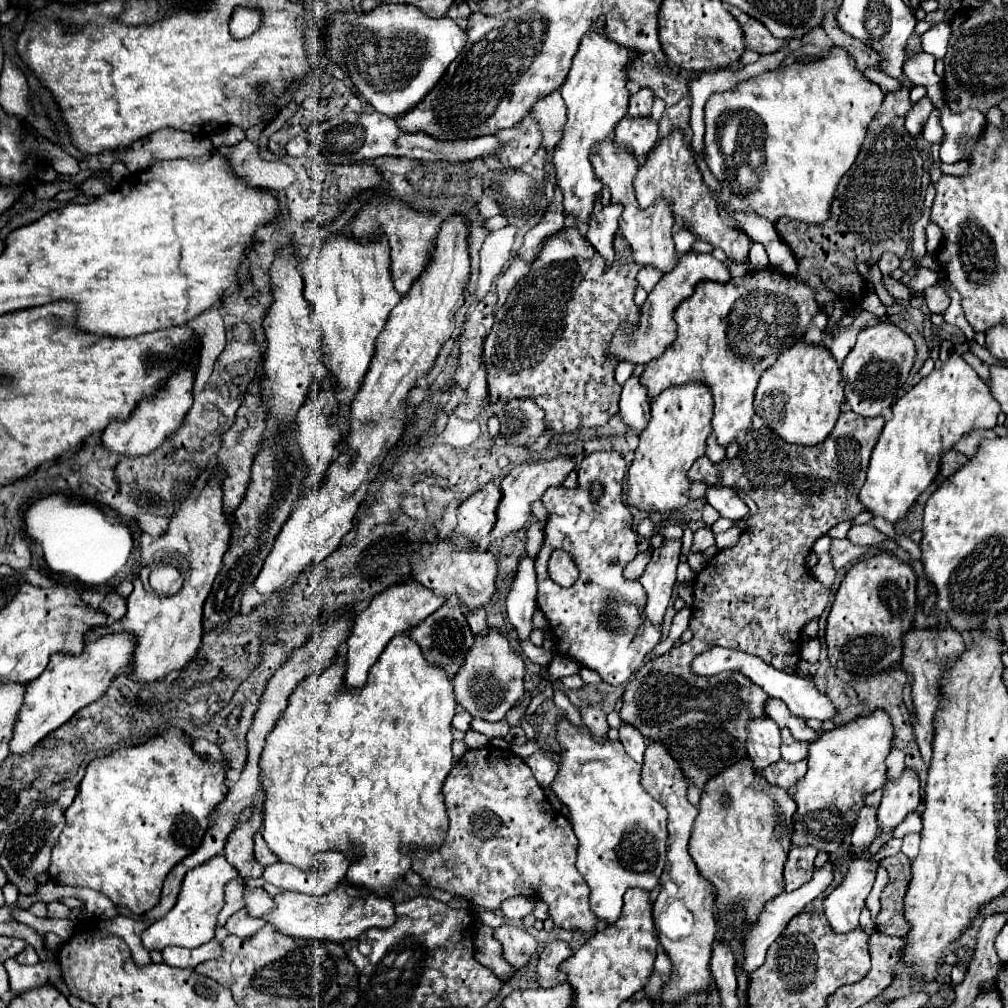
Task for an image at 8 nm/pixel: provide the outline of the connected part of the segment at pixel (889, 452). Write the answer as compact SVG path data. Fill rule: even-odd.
M951 355L903 395L891 411L893 417L885 423L879 443L873 449L859 501L875 517L897 525L939 475L943 453L951 451L953 445L973 429L993 429L1001 407L979 375L959 355Z

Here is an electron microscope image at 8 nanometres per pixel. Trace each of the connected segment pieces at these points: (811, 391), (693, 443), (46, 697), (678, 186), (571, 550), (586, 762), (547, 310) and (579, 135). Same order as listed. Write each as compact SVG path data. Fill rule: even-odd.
M797 341L761 377L755 395L755 413L785 443L811 447L823 443L833 431L843 401L843 377L829 349Z
M697 383L669 387L651 401L651 419L647 429L639 435L639 447L627 475L629 505L645 513L665 513L687 505L691 489L687 471L705 453L705 439L711 433L711 417L711 391Z
M107 635L91 643L83 655L53 655L45 675L25 687L23 705L13 725L13 739L9 741L9 753L29 753L41 739L67 723L79 709L97 701L107 691L117 671L123 671L129 665L129 651L133 651L133 639L129 639L129 635Z
M673 131L671 135L667 135L649 153L649 159L645 159L645 163L639 167L639 173L635 179L635 193L637 193L637 201L639 201L641 209L647 209L653 199L665 199L671 205L673 219L677 223L683 223L683 227L687 231L691 231L693 235L697 235L699 241L725 249L727 257L733 263L747 263L751 241L745 233L729 227L721 219L717 201L709 195L707 187L703 185L701 173L693 159L693 151L685 145L681 131Z
M617 451L595 453L595 455L587 455L583 459L577 473L579 473L579 483L575 489L565 489L563 485L549 487L545 491L545 495L541 497L545 507L549 509L551 517L545 527L545 533L547 533L545 545L535 559L537 587L539 587L537 605L545 613L547 621L551 625L551 633L557 637L559 653L569 655L583 667L597 671L605 683L619 685L619 683L629 681L629 677L635 673L635 669L641 667L641 659L649 653L649 647L655 647L655 643L649 645L649 631L657 631L657 627L653 627L649 621L645 621L645 617L639 611L645 607L647 602L645 590L639 580L623 579L623 567L637 555L637 541L639 541L639 537L633 531L631 511L621 499L623 477L627 473L627 465ZM593 483L599 483L603 487L603 493L597 499L591 493ZM553 549L567 551L579 569L579 577L571 587L559 587L549 577L547 563L549 563L549 555Z
M559 721L557 725L557 739L563 747L563 753L559 773L551 783L551 789L555 791L559 801L569 807L569 819L579 839L577 869L591 889L591 911L601 921L615 923L621 917L623 895L629 887L639 887L643 891L655 891L659 887L659 875L655 871L663 871L667 861L667 811L643 789L641 765L633 763L633 759L625 755L625 749L619 741L605 741L603 745L599 745L587 729L579 731L569 721Z
M569 227L565 231L565 235L553 235L545 241L545 245L541 247L537 261L531 265L531 271L517 281L517 285L511 289L505 305L499 309L497 317L495 317L495 325L493 329L487 333L485 341L483 341L483 355L485 355L485 371L487 371L487 396L491 403L507 403L509 399L515 397L533 397L537 401L537 405L543 409L545 413L545 428L549 429L553 435L567 435L567 433L579 433L581 429L593 429L599 425L605 425L611 419L611 411L613 415L619 411L619 395L621 395L621 385L615 383L615 368L619 361L617 359L609 359L605 355L605 343L609 343L609 335L613 335L613 331L617 329L617 323L621 323L621 319L637 319L637 305L633 303L633 293L637 287L637 271L641 269L641 265L633 263L631 255L629 255L629 247L625 247L625 239L619 237L615 241L615 261L605 269L605 259L589 245L589 241L577 231L577 227Z
M597 31L585 35L579 43L579 51L573 57L569 77L561 89L567 105L567 121L563 125L563 135L553 149L553 165L557 187L563 191L565 215L573 215L575 221L589 223L593 213L595 197L601 191L601 183L593 173L591 155L593 147L603 143L615 129L615 125L625 117L629 95L627 95L627 77L625 67L637 57L625 47L605 39Z

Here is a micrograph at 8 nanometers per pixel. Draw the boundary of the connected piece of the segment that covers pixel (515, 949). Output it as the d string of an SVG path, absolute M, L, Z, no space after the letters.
M501 925L495 929L493 937L503 945L503 959L515 969L523 969L529 965L533 953L537 951L537 939L529 935L521 927Z

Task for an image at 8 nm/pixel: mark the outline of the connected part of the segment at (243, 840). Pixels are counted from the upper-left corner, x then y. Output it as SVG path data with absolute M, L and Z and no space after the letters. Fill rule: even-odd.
M253 811L253 819L249 819L249 823L241 823L241 827L237 827L229 835L225 845L227 861L237 869L239 877L243 879L261 877L263 873L263 865L259 865L253 857L253 835L257 833L259 827L261 827L259 811Z

